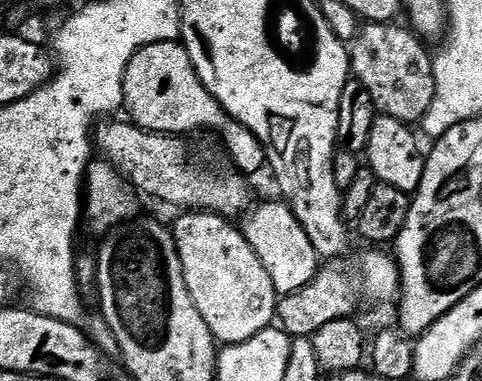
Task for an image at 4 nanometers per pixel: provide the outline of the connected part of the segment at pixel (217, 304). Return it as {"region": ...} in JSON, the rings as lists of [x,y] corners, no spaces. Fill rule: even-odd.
{"region":[[[189,211],[181,216],[176,227],[174,226],[174,234],[178,257],[182,261],[186,277],[186,289],[190,289],[190,297],[198,313],[202,313],[202,321],[206,321],[217,344],[250,341],[250,337],[273,326],[278,306],[274,281],[270,281],[270,273],[262,269],[262,261],[258,261],[254,249],[246,241],[243,230],[235,222],[225,219],[223,215],[214,215],[210,211]]]}

